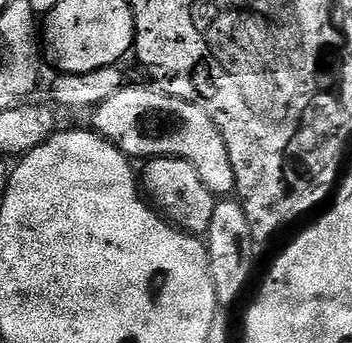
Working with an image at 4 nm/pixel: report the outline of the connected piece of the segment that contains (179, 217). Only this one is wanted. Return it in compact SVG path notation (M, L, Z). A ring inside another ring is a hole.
M153 157L142 169L142 189L147 200L177 229L193 235L207 234L210 219L214 215L217 194L202 183L202 175L190 161L183 161L180 157Z

